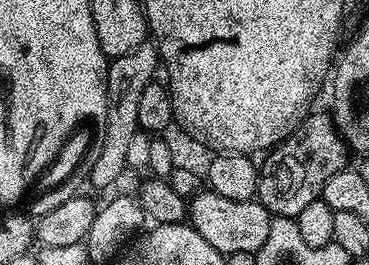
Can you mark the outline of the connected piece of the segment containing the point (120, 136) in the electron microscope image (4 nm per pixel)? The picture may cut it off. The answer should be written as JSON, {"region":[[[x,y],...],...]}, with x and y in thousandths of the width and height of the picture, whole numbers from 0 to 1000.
{"region":[[[409,155],[371,170],[371,185],[360,185],[360,200],[339,200],[339,215],[317,215],[293,234],[285,540],[276,547],[274,589],[252,623],[252,653],[241,679],[247,698],[290,706],[336,645],[355,547],[379,491],[371,430],[382,351],[393,340],[393,321],[404,321],[423,294],[420,264],[434,264],[434,253],[431,181]]]}

